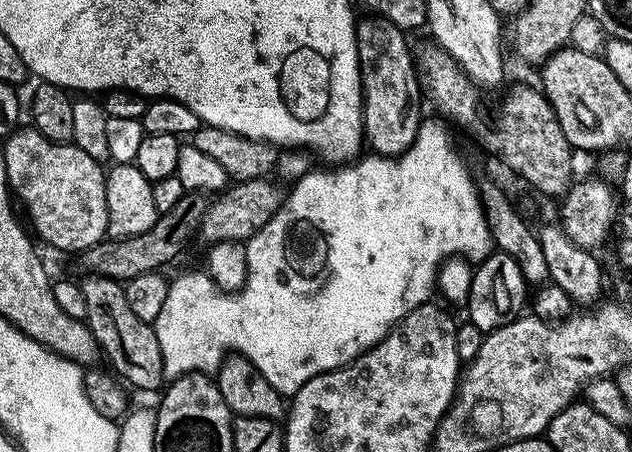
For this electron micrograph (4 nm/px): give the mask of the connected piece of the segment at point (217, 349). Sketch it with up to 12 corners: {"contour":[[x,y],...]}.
{"contour":[[443,119],[308,172],[239,292],[168,286],[165,377],[281,394],[357,360],[494,245]]}

